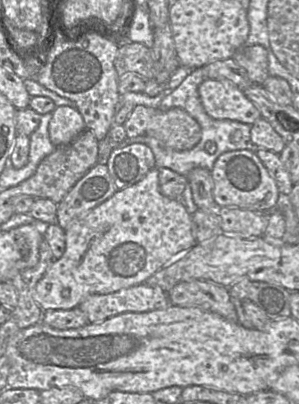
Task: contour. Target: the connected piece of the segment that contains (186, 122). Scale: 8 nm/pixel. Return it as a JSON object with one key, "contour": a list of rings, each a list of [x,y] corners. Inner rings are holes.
{"contour":[[[137,105],[123,123],[127,138],[147,135],[171,150],[184,151],[201,138],[200,124],[180,108],[160,110]]]}

